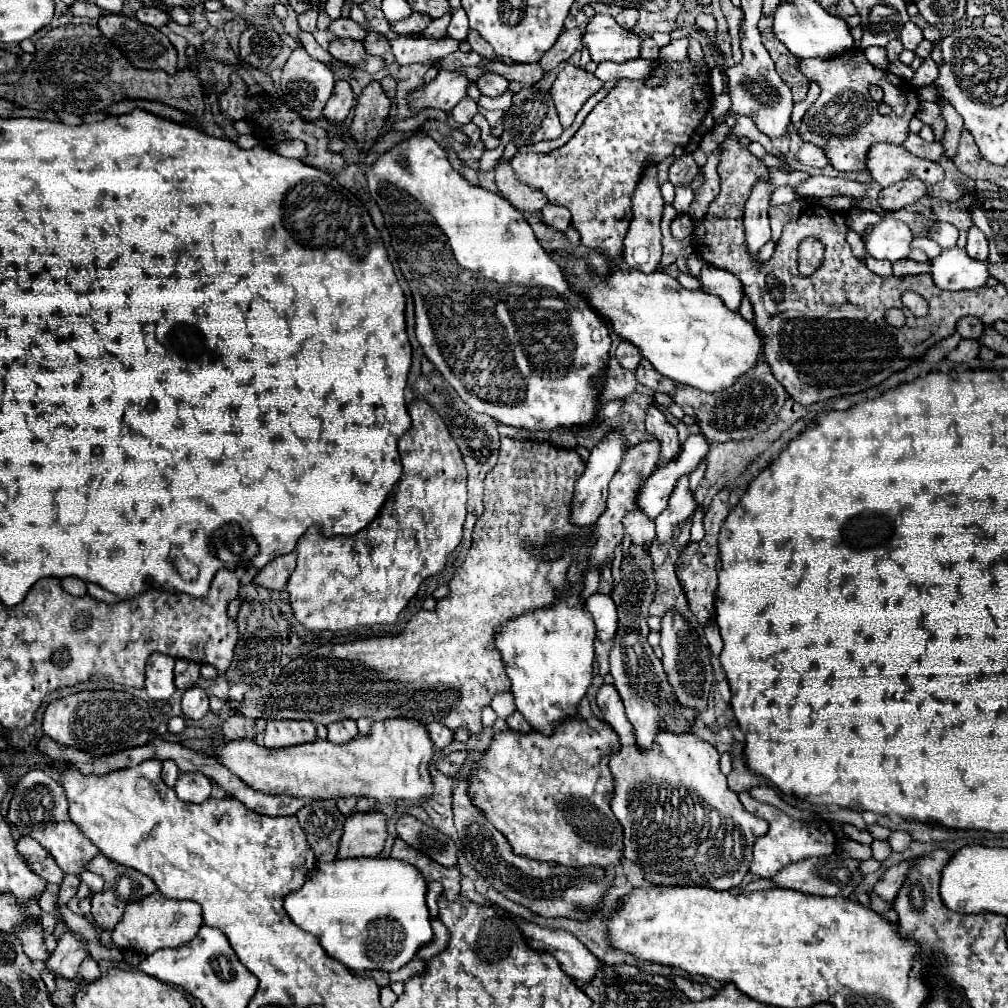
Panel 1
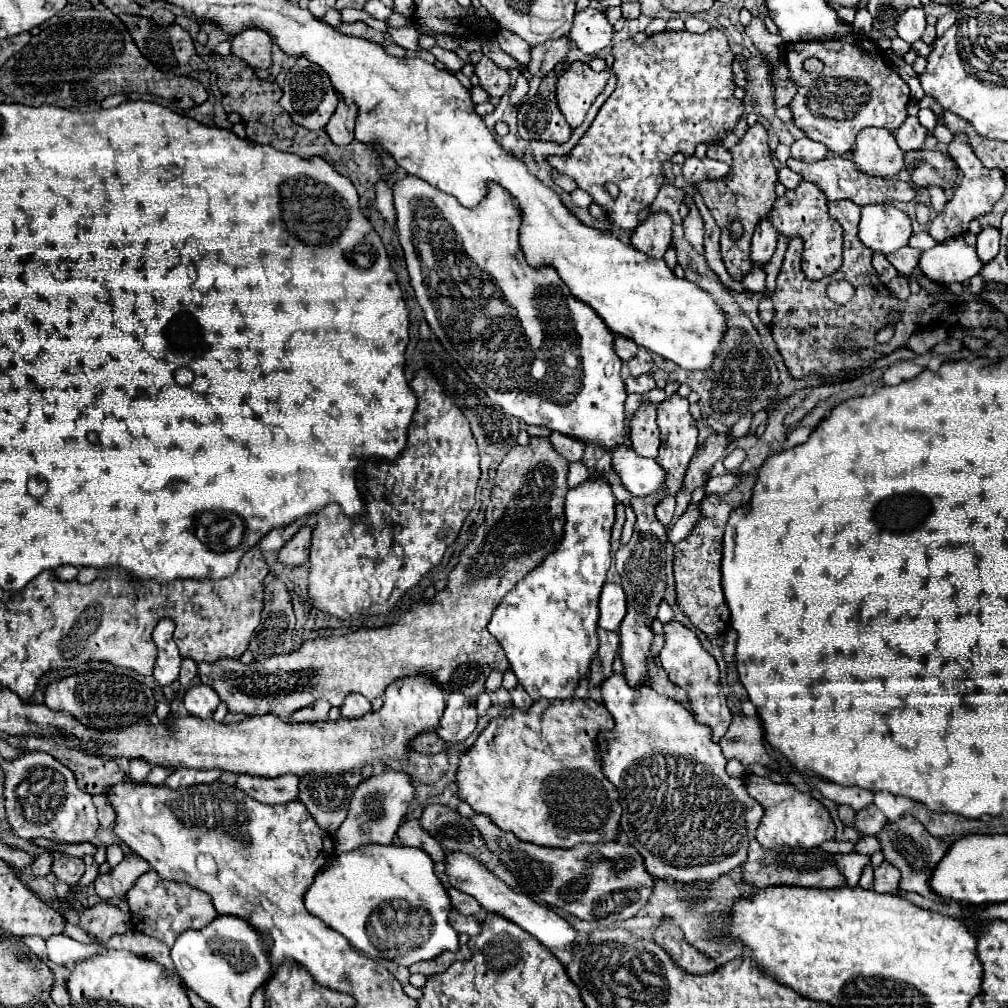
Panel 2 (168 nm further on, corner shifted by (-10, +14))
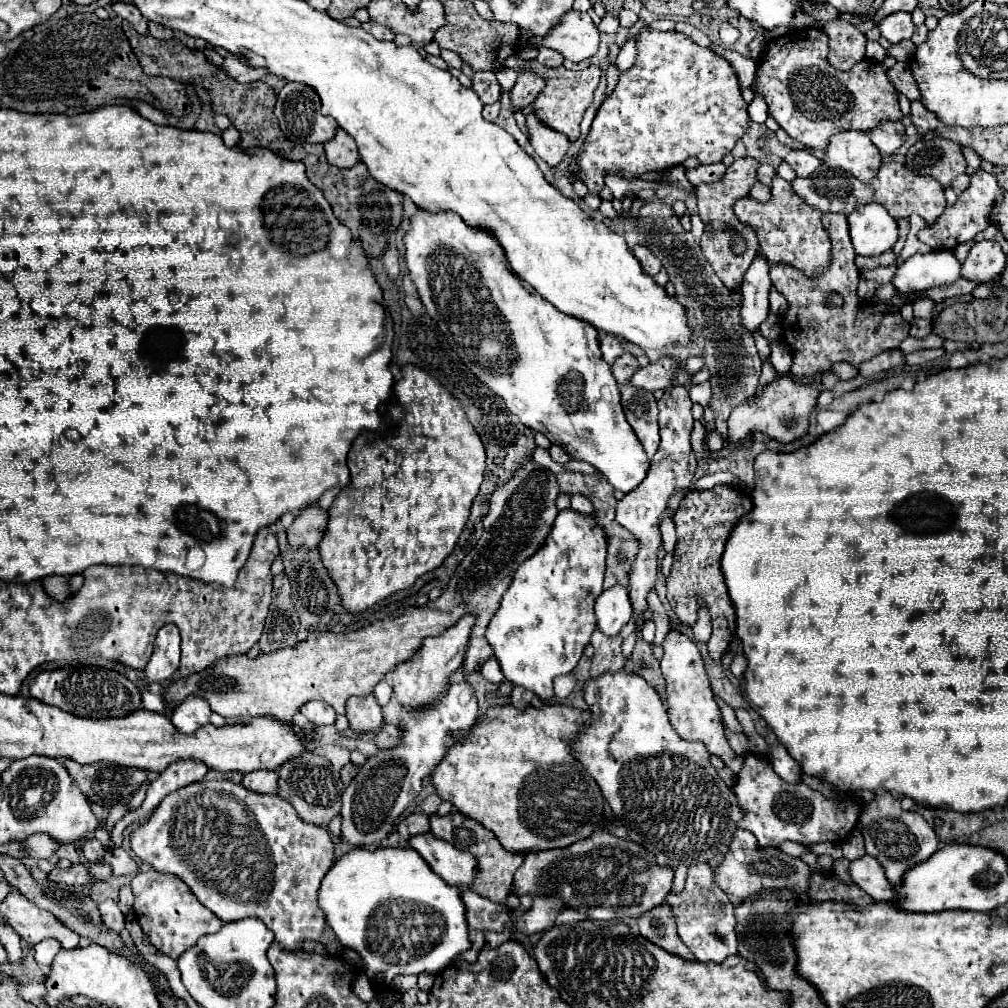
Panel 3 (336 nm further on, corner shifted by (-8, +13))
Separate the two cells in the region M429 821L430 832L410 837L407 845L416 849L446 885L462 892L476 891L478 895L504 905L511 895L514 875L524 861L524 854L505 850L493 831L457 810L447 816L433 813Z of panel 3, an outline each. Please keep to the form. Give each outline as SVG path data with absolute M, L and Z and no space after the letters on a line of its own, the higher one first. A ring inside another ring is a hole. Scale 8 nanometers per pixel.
M457 810L447 816L433 813L433 815L429 816L429 821L430 833L434 837L454 844L456 849L472 853L477 859L480 872L476 878L476 884L472 885L472 890L486 899L504 905L507 897L511 895L514 875L524 861L524 854L505 850L503 844L493 834L493 831L485 828L483 824L478 823L472 817L466 817L464 813L457 812Z
M430 832L410 837L407 845L416 849L446 885L465 892L472 890L472 885L476 884L480 869L472 853L456 849L454 844L438 839Z

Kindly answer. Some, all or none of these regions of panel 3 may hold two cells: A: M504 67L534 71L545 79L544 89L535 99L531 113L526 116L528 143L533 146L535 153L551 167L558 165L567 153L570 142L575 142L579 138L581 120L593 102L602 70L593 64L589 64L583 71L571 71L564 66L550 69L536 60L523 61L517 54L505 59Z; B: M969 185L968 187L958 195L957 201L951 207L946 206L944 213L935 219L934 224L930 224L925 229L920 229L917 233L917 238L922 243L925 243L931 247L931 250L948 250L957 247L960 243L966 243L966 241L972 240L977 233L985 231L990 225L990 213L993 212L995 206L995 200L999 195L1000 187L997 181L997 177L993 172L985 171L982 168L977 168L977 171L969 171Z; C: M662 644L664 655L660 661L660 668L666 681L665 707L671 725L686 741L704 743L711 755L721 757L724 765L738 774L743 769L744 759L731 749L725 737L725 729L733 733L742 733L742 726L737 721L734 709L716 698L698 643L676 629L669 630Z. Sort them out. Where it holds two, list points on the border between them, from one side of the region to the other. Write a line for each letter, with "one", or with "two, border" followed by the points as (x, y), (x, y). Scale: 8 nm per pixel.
A: two, border (532, 111), (540, 120), (543, 120), (553, 129), (562, 132), (570, 141)
B: one
C: two, border (716, 698), (720, 714), (724, 729)

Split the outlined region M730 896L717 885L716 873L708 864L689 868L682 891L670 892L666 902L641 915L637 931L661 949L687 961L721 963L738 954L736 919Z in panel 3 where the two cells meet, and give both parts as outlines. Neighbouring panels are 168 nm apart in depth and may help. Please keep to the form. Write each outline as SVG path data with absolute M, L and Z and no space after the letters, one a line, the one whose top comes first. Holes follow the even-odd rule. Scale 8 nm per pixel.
M697 863L689 868L682 891L670 892L666 903L676 919L679 938L700 962L721 963L738 954L736 919L730 896L717 885L716 873L708 864Z
M664 902L657 905L638 918L636 929L642 937L661 947L661 949L676 955L676 957L681 957L687 961L696 960L691 950L679 938L676 919L669 904Z

